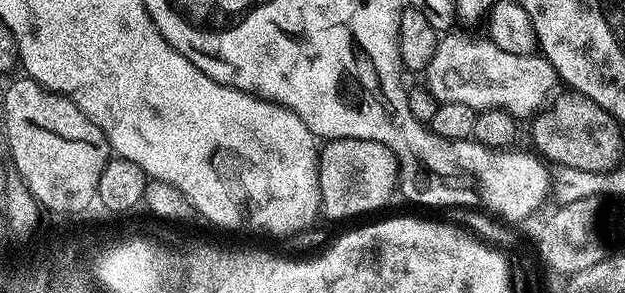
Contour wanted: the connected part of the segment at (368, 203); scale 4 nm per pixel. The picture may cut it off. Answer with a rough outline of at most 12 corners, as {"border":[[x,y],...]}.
{"border":[[333,138],[319,151],[324,219],[374,215],[396,193],[385,144]]}

